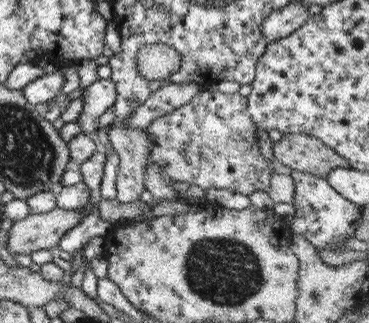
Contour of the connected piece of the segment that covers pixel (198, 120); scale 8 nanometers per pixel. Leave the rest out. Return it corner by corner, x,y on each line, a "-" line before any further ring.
208,86
190,98
186,104
180,105
180,108
152,120
142,131
146,131
146,135
152,139
146,164
156,163
162,175
175,182
196,184
202,189
224,188
246,196
256,190
268,190
272,167
258,150
256,125
247,112
247,97
240,96
237,92
226,94

